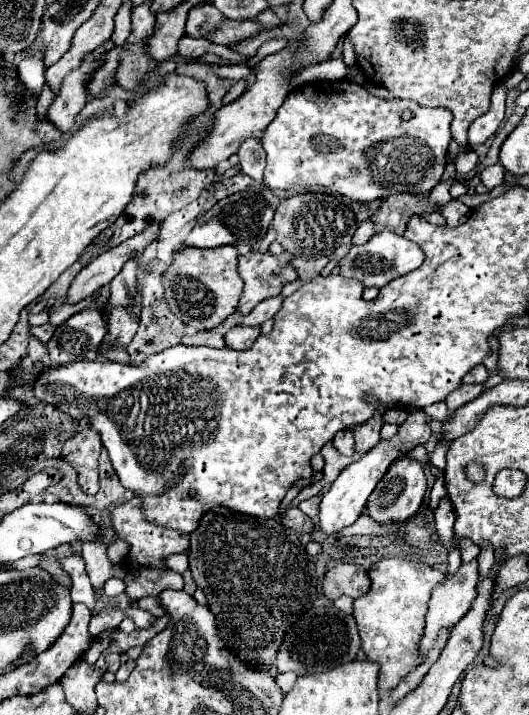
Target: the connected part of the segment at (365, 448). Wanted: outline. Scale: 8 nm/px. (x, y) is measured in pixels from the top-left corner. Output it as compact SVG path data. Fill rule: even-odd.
M378 409L376 415L372 419L368 419L364 425L354 429L354 437L356 437L356 451L360 455L368 453L372 447L376 447L376 443L380 441L380 427L382 427L382 413L386 409Z

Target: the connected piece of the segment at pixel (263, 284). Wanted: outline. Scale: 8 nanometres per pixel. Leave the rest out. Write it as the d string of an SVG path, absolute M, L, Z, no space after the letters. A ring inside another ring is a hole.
M250 251L246 255L240 255L238 271L244 279L244 293L238 303L238 313L242 313L242 316L248 315L260 301L280 295L286 283L298 279L296 269L290 265L282 267L280 259L270 251Z

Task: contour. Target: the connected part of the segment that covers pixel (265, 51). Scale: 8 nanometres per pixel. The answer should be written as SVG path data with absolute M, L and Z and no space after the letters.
M271 39L266 41L258 50L258 54L254 57L250 58L247 61L247 65L251 67L255 67L262 59L266 56L277 53L278 51L282 50L284 47L287 46L288 41L286 39Z

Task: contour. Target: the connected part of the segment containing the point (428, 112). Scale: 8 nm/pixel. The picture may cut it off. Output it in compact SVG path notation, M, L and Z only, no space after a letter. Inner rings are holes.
M318 81L302 85L292 91L274 121L264 129L262 147L266 151L264 183L270 189L280 191L324 191L344 195L360 203L374 199L386 199L392 193L430 193L442 179L446 153L450 145L450 121L448 109L420 107L416 101L406 99L380 99L366 87L342 81ZM410 111L412 119L402 121L402 113Z

